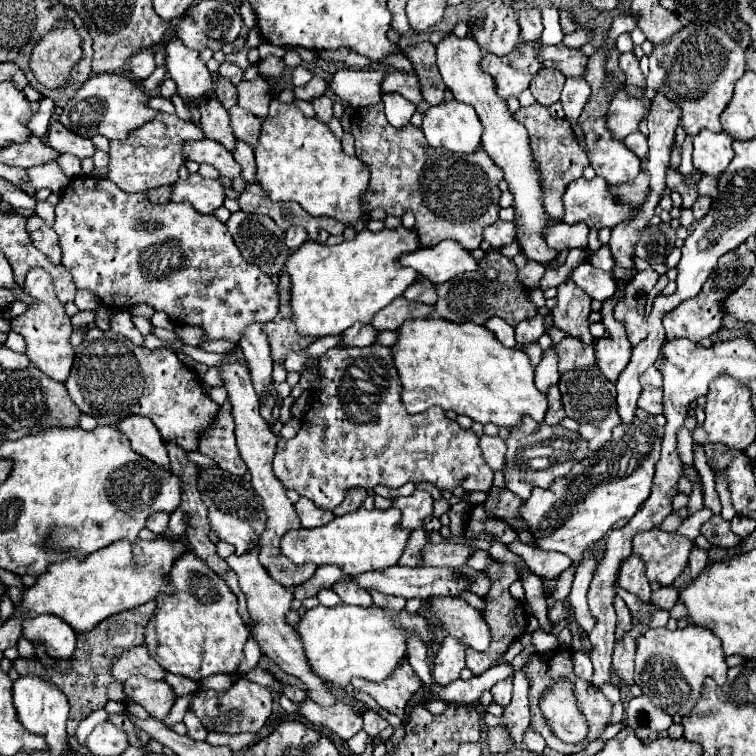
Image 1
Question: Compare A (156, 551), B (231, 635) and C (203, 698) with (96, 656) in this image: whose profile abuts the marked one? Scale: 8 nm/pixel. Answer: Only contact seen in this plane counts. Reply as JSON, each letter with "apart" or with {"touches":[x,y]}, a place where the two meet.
{"A":{"touches":[85,631]},"B":{"touches":[145,631]},"C":"apart"}

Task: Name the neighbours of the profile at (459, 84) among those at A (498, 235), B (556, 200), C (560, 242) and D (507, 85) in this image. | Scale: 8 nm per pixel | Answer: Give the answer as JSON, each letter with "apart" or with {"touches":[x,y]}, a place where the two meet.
{"A":{"touches":[515,230]},"B":{"touches":[536,161]},"C":{"touches":[546,242]},"D":{"touches":[492,77]}}

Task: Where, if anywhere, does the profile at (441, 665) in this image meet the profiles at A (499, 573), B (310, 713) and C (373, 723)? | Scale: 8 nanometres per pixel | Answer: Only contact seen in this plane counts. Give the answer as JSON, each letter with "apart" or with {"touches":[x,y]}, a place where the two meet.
{"A":{"touches":[465,656]},"B":"apart","C":"apart"}

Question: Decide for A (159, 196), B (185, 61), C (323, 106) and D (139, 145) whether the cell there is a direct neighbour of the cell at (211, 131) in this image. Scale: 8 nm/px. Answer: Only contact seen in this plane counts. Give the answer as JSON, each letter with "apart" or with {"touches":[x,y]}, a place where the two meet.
{"A":"apart","B":{"touches":[206,98]},"C":"apart","D":{"touches":[202,131]}}

